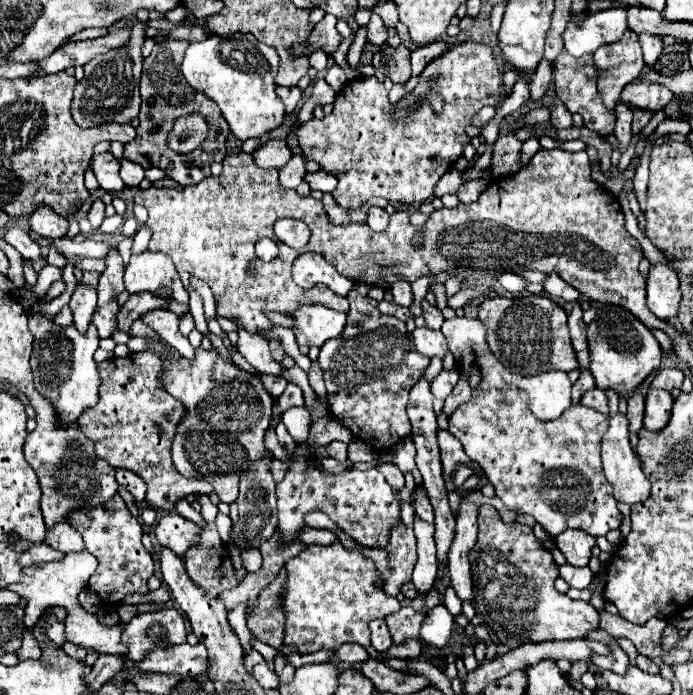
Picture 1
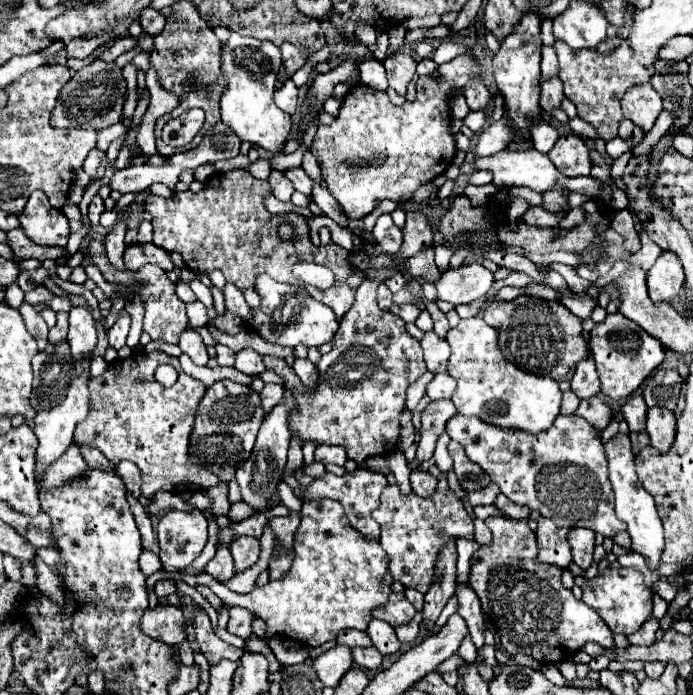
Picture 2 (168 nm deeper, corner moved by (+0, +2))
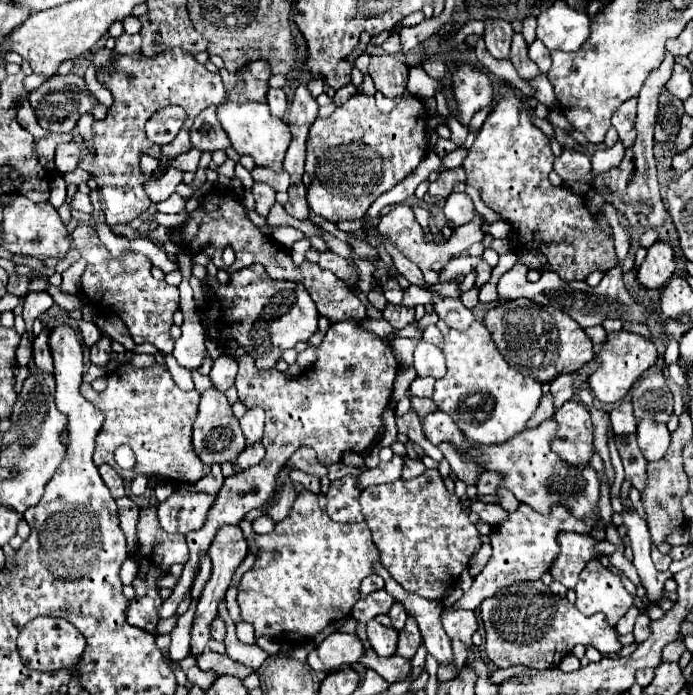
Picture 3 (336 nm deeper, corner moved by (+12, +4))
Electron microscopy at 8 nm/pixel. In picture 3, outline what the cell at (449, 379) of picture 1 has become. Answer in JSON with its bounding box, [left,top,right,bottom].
[410,377,434,397]

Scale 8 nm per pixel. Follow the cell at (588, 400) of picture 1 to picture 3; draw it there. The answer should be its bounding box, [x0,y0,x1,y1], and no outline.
[552,401,596,469]

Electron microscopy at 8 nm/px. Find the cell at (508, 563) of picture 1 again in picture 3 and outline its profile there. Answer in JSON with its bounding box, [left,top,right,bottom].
[480,579,622,669]

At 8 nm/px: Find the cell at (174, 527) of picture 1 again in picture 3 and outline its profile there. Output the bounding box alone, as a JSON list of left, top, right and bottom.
[158,487,216,533]

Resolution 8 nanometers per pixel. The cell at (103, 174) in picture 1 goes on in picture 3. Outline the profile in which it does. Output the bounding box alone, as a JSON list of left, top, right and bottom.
[54,143,80,173]

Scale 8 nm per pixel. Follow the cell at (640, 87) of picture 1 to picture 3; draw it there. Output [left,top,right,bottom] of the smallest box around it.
[612,99,636,147]

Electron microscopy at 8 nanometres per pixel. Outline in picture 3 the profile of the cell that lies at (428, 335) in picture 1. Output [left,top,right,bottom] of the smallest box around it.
[414,341,446,377]

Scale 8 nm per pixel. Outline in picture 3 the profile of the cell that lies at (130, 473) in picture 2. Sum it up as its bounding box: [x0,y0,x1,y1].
[98,465,126,499]

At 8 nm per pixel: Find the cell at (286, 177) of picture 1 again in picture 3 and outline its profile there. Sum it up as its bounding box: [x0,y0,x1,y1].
[252,183,276,217]

